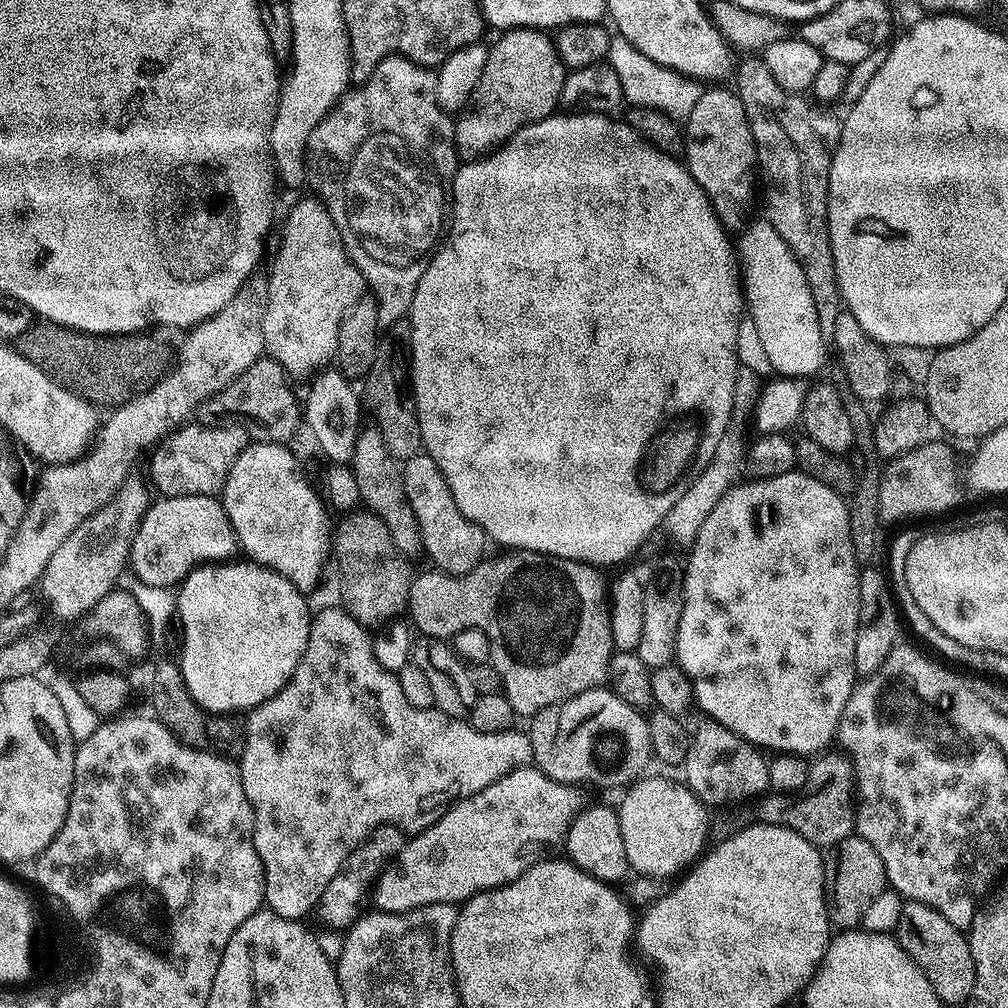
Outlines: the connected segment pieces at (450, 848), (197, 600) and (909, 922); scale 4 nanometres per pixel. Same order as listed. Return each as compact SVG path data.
M535 766L519 768L486 786L478 794L466 800L457 800L451 808L426 830L415 833L405 843L398 858L393 859L376 877L370 892L370 900L378 912L408 912L427 904L463 905L478 892L500 888L514 882L526 870L553 855L556 847L565 843L568 828L580 812L582 801L575 787L551 780Z
M244 558L237 559L235 562L209 562L200 565L188 577L180 581L178 591L175 593L175 600L175 619L178 624L180 620L180 657L178 657L180 673L186 682L186 690L191 694L198 707L213 714L240 714L236 712L244 714L257 708L259 704L266 702L271 696L284 689L285 682L294 674L294 670L306 650L306 642L312 625L308 604L304 601L307 600L305 593L299 592L287 578L272 568L265 568L263 564L249 562Z
M904 900L894 935L902 950L906 950L922 974L926 974L930 986L934 986L937 998L945 1005L967 1005L974 990L974 958L970 954L967 935L961 929L946 922L938 910L917 900Z

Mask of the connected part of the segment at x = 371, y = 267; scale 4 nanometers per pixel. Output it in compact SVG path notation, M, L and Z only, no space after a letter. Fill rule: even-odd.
M387 56L382 63L377 64L374 74L365 84L353 87L345 91L339 102L328 111L326 118L314 126L314 134L310 134L308 154L306 157L306 176L313 184L315 195L328 208L330 218L338 226L342 234L342 242L348 251L348 257L358 266L358 270L364 276L364 283L370 289L371 295L377 302L377 318L384 326L391 326L395 320L403 320L409 315L414 298L414 290L418 290L418 282L426 270L428 261L436 251L442 240L442 233L446 228L446 213L450 208L450 193L452 180L456 176L458 157L456 155L456 129L454 120L449 113L440 108L436 101L437 73L431 68L425 68L404 56Z

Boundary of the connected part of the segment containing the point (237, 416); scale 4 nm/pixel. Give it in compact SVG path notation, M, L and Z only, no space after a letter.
M261 358L253 362L245 372L238 374L238 378L231 380L221 392L214 393L205 404L199 404L194 413L195 419L199 423L213 426L237 424L239 428L248 432L253 441L287 445L288 439L299 428L302 428L302 404L298 396L296 400L296 392L292 389L291 382L293 383L289 372L278 361L271 358Z

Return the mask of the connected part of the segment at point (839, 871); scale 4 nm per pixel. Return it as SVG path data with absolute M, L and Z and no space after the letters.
M848 836L827 853L824 861L824 901L828 904L828 921L836 930L860 928L862 914L866 914L870 902L889 887L888 875L878 858L878 850L860 836Z

